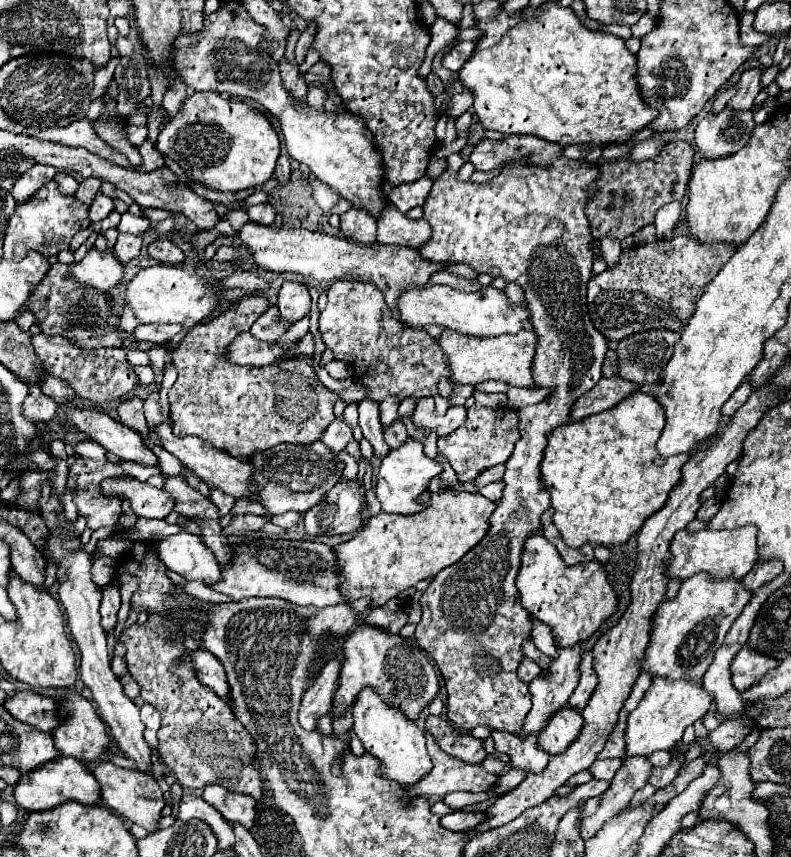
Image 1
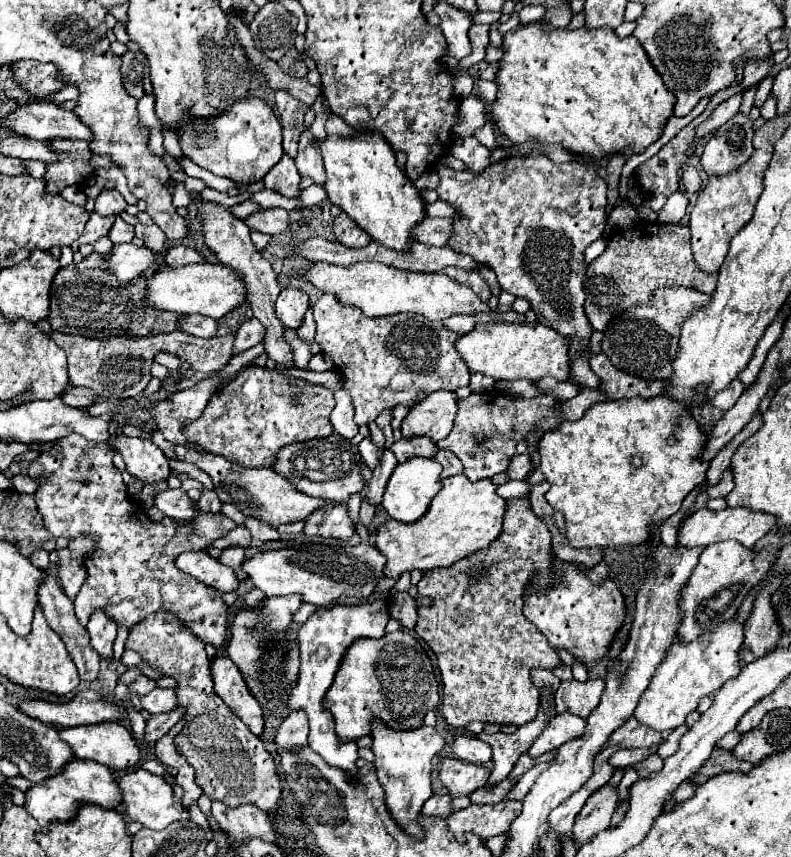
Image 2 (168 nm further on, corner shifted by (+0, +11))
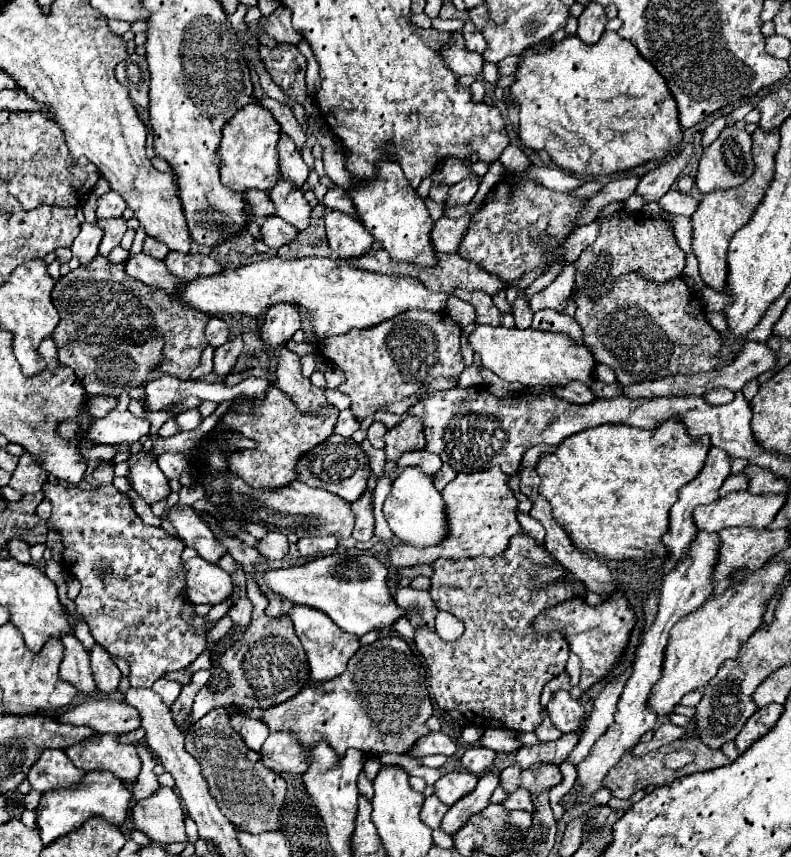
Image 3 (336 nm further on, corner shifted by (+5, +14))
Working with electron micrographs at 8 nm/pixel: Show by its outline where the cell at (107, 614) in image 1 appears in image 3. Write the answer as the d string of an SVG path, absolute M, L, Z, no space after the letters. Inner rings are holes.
M100 644L94 646L94 650L90 654L90 662L92 662L94 682L96 682L98 690L104 694L116 692L122 674L118 670L118 666L110 660L110 654L104 648L100 648Z

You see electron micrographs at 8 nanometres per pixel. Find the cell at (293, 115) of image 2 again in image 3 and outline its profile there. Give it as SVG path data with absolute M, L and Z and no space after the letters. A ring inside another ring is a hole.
M282 134L282 140L278 144L278 154L280 154L280 170L282 176L286 180L290 180L294 184L294 188L302 188L302 184L306 182L310 170L304 164L300 152L296 150L296 144Z

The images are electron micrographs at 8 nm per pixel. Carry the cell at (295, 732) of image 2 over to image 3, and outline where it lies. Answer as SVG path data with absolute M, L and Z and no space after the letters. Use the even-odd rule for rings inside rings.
M272 732L264 742L260 756L262 764L280 776L296 776L308 770L306 750L294 736L290 736L290 732Z

